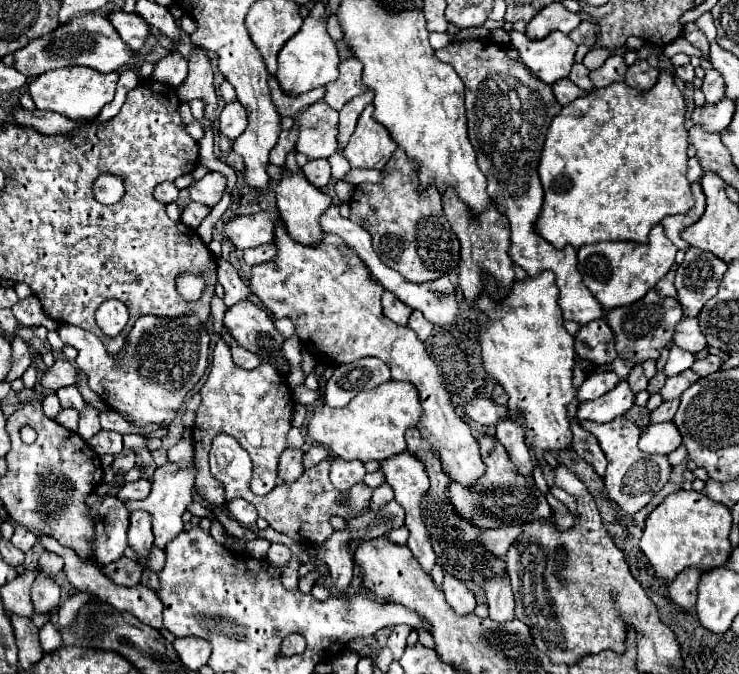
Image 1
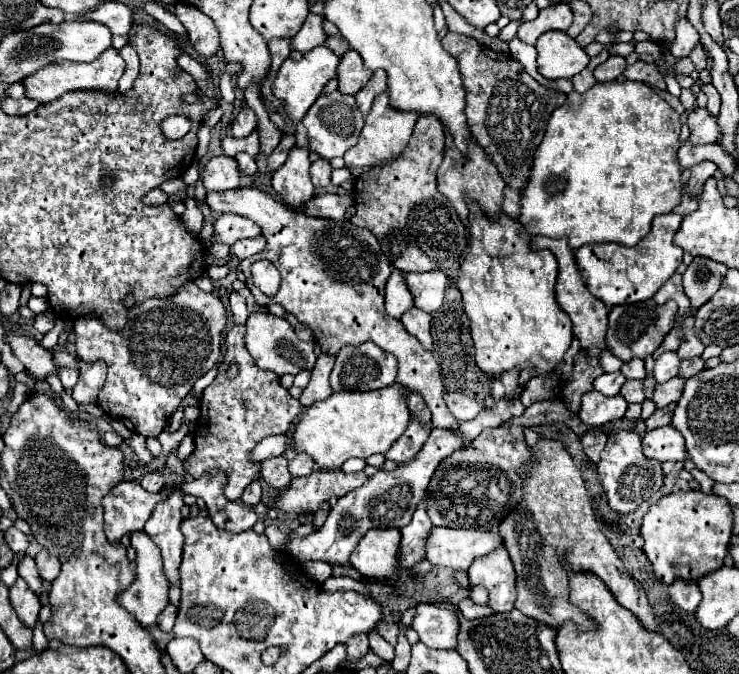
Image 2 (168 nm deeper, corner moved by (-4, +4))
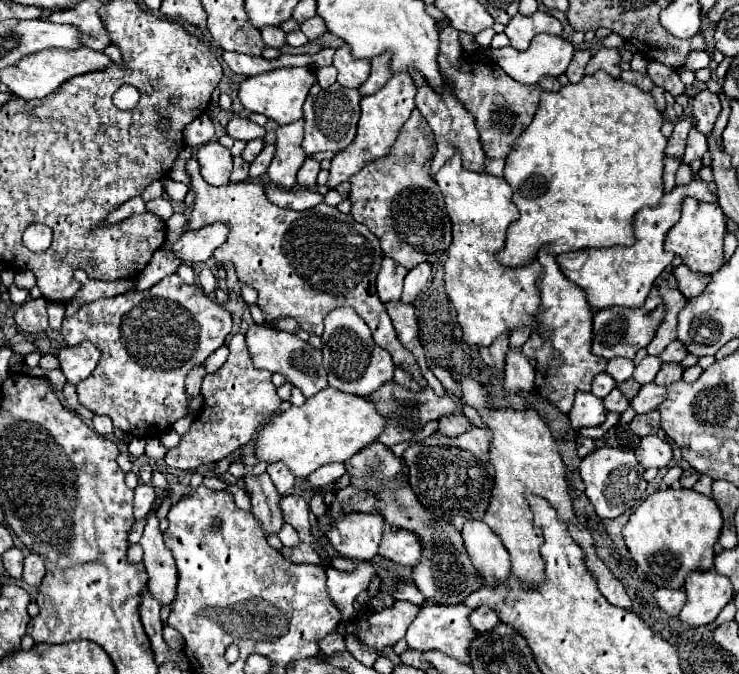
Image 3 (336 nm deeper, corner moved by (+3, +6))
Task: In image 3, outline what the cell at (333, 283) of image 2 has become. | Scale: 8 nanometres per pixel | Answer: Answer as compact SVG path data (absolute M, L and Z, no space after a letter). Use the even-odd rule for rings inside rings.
M193 157L185 168L194 192L194 206L186 230L200 230L214 222L230 228L228 240L214 250L213 257L218 262L232 262L240 282L258 290L258 308L264 312L268 324L290 316L304 332L320 336L324 316L334 308L350 306L370 326L374 342L390 352L394 364L406 368L422 386L428 386L420 368L416 368L414 356L396 340L386 308L376 294L374 282L380 270L382 250L378 238L364 224L328 204L318 204L304 212L276 208L264 196L264 188L252 182L210 186L202 180L199 163Z

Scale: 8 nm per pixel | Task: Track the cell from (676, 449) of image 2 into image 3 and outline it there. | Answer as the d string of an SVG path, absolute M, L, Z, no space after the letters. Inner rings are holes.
M658 434L642 438L634 450L640 466L644 468L666 468L672 460L672 446Z

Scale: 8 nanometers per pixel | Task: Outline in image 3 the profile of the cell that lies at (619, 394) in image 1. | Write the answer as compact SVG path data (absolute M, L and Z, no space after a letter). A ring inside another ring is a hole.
M576 392L574 406L568 414L570 424L574 430L580 428L594 428L600 426L606 420L606 412L602 408L602 400L588 394L588 392Z

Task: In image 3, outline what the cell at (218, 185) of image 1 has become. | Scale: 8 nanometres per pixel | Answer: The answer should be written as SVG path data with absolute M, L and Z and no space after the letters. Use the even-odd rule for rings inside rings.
M206 142L206 144L198 146L196 160L200 162L202 178L208 184L220 186L220 184L230 182L232 156L230 156L228 148L224 148L220 142Z

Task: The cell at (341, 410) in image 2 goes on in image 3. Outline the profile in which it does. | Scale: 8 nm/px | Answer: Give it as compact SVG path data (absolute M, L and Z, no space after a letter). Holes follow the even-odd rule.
M326 388L308 398L298 408L270 418L256 436L256 458L274 464L284 462L296 478L306 478L328 462L346 462L354 452L374 442L384 430L384 418L364 396L348 396L336 388Z

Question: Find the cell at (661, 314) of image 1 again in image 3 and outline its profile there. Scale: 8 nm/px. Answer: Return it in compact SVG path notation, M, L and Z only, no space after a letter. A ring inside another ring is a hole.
M608 308L598 310L594 314L594 330L592 330L592 354L602 356L606 360L624 356L634 358L640 348L646 348L646 344L652 342L656 328L664 320L664 308L656 308L652 312L644 312L642 308L636 310L624 310L624 308Z

